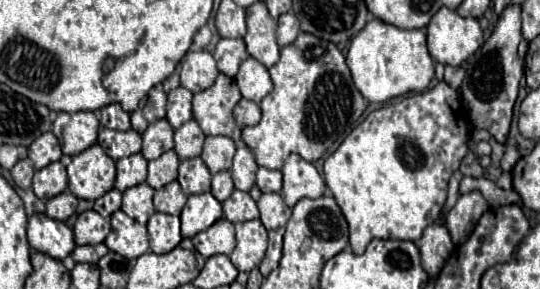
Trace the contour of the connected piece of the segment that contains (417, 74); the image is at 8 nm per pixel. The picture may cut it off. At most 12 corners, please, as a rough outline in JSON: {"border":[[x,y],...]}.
{"border":[[377,18],[345,60],[367,102],[435,76],[425,32]]}

